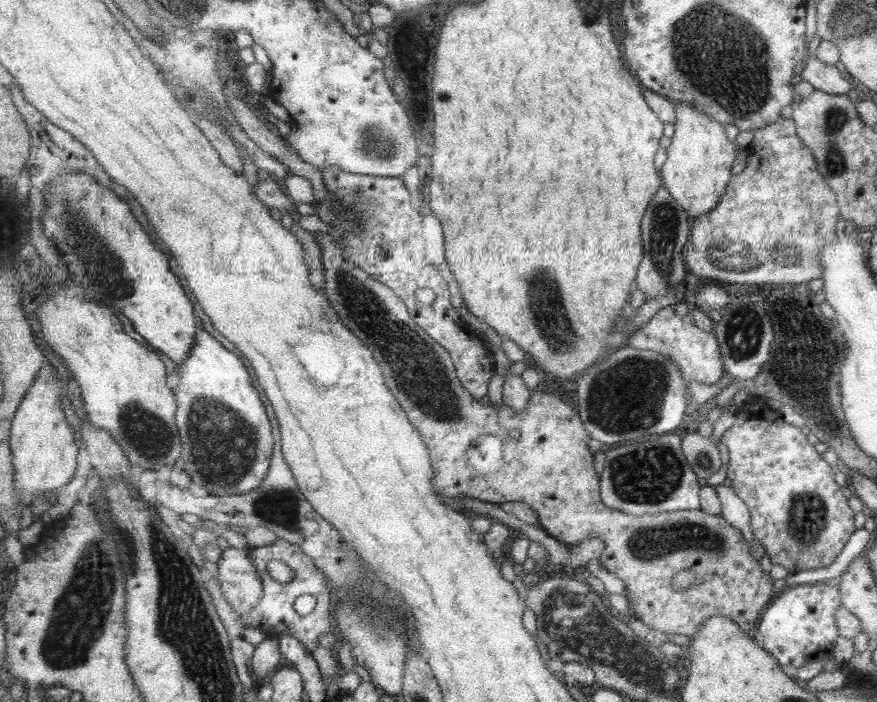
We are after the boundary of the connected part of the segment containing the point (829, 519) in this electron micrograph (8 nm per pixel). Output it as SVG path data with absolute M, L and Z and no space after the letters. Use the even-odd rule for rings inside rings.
M747 404L743 405L739 409L734 423L726 429L720 436L720 441L728 450L728 462L727 462L727 479L730 480L732 491L745 503L749 513L749 528L752 532L752 537L757 544L760 544L764 548L764 552L767 554L771 564L778 564L785 567L788 572L800 571L800 570L813 570L814 568L825 568L829 566L837 558L837 555L841 552L841 548L847 539L849 534L854 531L853 528L853 512L851 508L847 506L847 500L845 496L839 492L839 486L833 482L833 472L831 468L827 466L827 462L821 460L821 456L813 450L811 444L805 442L805 436L797 430L797 428L791 428L788 423L782 421L781 418L763 418L755 413L750 413L747 408L751 408Z

